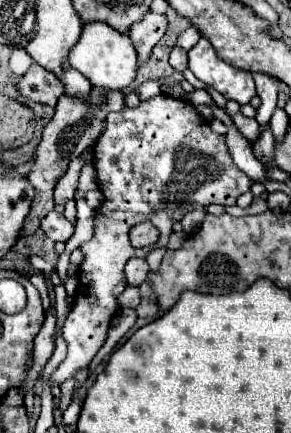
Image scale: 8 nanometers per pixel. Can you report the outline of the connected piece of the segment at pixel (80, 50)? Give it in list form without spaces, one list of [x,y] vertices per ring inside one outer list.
[[[89,22],[83,26],[83,32],[69,52],[69,64],[81,72],[93,88],[105,90],[123,90],[127,88],[137,74],[137,52],[127,34],[119,34],[117,30],[109,30],[103,22]]]

